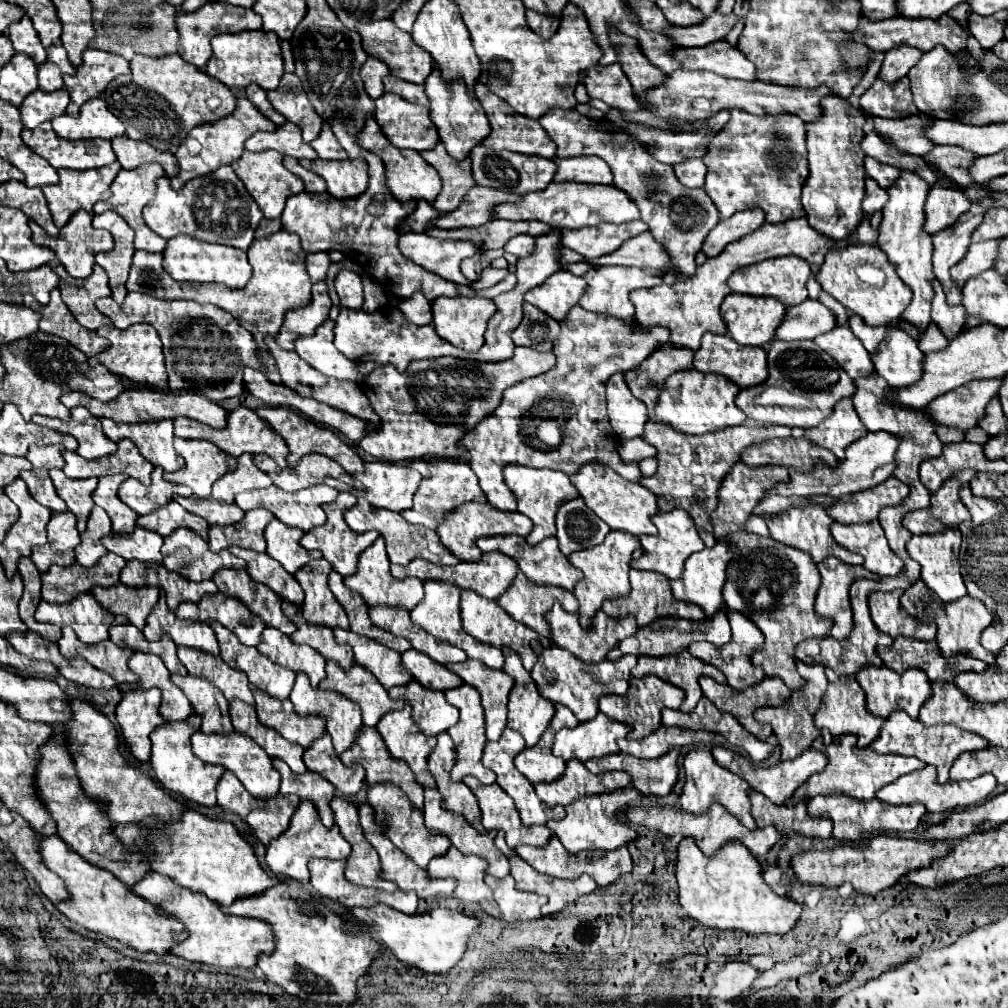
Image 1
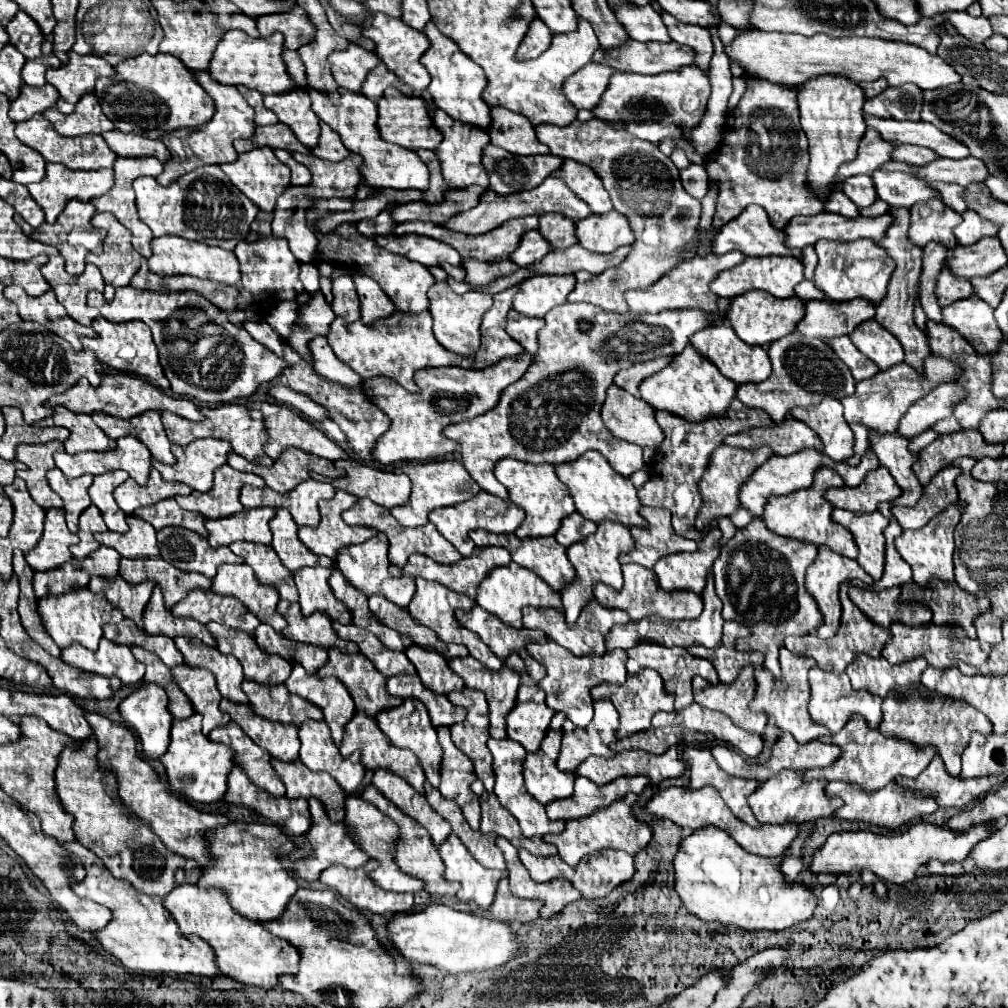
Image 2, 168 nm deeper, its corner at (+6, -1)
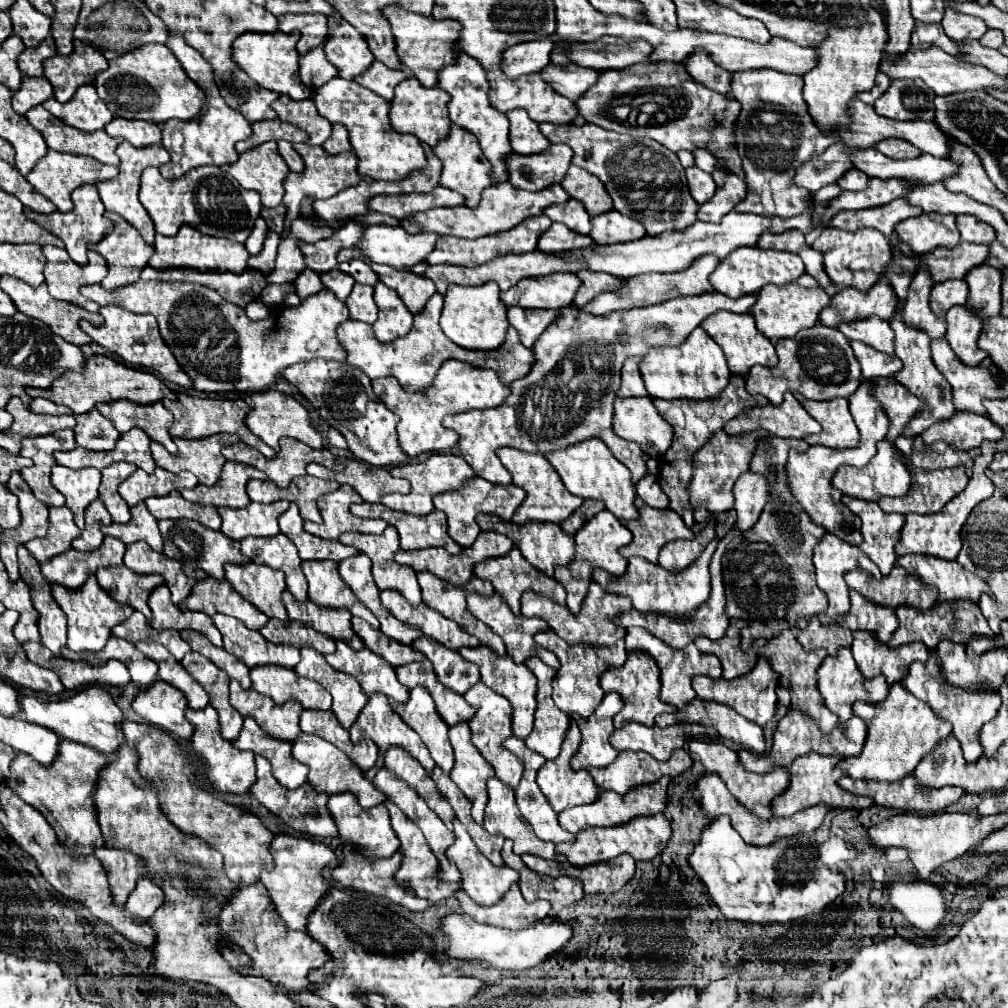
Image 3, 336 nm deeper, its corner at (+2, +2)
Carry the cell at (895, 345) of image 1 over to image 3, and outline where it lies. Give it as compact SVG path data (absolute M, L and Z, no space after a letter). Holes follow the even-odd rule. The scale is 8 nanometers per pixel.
M868 316L862 320L840 324L838 330L842 330L842 334L846 334L848 340L858 340L880 352L894 354L894 330L890 328L890 322L878 316Z

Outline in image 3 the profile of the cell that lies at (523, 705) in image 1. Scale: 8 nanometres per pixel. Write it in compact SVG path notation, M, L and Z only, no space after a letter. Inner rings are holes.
M530 658L526 666L538 678L538 708L534 730L524 742L530 750L542 754L546 760L556 760L570 728L570 716L558 710L552 700L552 678L556 676L556 670L546 666L540 658Z

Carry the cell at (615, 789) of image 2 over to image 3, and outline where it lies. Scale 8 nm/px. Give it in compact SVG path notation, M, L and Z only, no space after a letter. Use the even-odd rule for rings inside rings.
M670 776L660 778L658 782L650 784L650 786L640 786L638 790L630 790L630 794L620 796L608 790L602 790L602 798L598 798L598 802L594 802L594 806L576 806L570 810L564 810L562 814L558 814L560 818L560 826L572 834L578 834L584 828L610 828L610 826L618 826L618 824L626 824L638 816L650 816L650 814L658 814L666 808L668 802L668 784L672 782Z

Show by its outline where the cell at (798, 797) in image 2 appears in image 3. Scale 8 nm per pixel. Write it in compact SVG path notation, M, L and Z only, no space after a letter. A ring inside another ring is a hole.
M806 754L806 756L800 756L792 762L790 766L790 786L784 794L780 794L778 798L774 798L774 816L792 816L796 812L802 812L810 806L816 806L816 804L832 804L832 806L838 806L838 808L856 808L856 810L862 810L862 808L870 808L874 804L872 798L868 796L854 796L846 790L842 790L838 786L838 780L842 778L842 770L838 770L838 764L840 764L842 758L836 758L836 756L822 756L822 754Z

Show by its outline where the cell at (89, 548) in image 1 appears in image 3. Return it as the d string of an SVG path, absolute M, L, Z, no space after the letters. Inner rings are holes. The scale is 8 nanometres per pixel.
M91 524L91 526L86 526L86 528L82 530L82 534L72 542L72 548L82 550L82 552L86 552L86 550L96 550L96 548L102 544L102 540L104 540L104 534L100 532L102 525L106 524Z

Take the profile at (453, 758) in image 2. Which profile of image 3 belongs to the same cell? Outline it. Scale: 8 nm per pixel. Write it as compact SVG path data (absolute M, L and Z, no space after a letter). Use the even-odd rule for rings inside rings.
M458 722L450 728L450 744L456 754L452 768L454 784L472 800L472 818L482 824L484 808L488 802L486 780L494 776L494 768L486 762L480 750L470 740L470 728L466 722Z

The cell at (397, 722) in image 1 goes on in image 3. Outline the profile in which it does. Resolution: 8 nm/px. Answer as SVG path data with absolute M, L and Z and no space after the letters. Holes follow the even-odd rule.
M416 686L410 690L410 698L404 704L392 700L392 708L400 714L400 718L418 732L426 748L430 750L434 762L450 774L454 766L454 752L448 742L448 724L436 710L436 704L430 692L424 686Z

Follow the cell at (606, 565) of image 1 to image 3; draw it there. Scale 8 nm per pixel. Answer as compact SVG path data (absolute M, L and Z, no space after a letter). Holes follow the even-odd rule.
M608 510L596 514L594 518L590 518L578 532L576 532L576 552L574 552L574 560L568 566L558 566L554 578L566 588L568 592L568 600L566 606L570 608L572 614L578 614L582 600L588 592L588 584L592 582L592 570L594 568L604 568L610 574L618 576L622 572L626 572L628 560L624 556L620 556L618 548L626 546L632 540L632 532Z

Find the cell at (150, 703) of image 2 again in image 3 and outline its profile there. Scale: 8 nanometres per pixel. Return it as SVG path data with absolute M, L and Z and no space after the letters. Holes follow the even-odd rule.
M156 680L148 690L140 692L134 698L132 708L146 722L168 732L174 738L188 740L194 734L194 726L184 716L188 698L178 688L162 680Z

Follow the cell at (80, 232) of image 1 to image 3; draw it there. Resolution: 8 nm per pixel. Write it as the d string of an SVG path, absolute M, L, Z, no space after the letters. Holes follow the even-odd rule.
M82 184L72 192L72 202L74 208L70 212L52 212L52 214L38 214L30 208L24 210L26 216L30 216L34 222L38 222L42 228L50 230L54 236L58 236L64 244L66 244L66 252L70 254L70 258L74 262L78 262L78 266L86 264L86 252L90 244L100 242L108 232L110 232L110 220L104 216L104 204L98 196L98 190L94 184Z

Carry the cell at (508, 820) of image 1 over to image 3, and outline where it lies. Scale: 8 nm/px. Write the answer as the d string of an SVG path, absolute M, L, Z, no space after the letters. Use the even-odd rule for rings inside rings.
M496 777L487 780L488 802L485 808L484 828L490 834L502 834L504 838L510 838L514 842L514 854L532 854L544 860L556 860L554 844L548 844L540 840L534 830L530 830L530 824L520 816L519 808L516 804L514 790L504 785Z

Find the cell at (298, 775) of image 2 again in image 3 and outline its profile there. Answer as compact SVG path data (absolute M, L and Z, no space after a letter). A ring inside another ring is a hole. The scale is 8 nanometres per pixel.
M304 732L298 734L298 738L294 740L292 754L294 754L294 758L298 762L302 762L302 764L306 764L310 768L308 782L312 782L318 792L328 792L328 794L334 794L334 792L352 792L358 798L362 808L372 808L372 806L376 806L376 804L386 800L386 794L380 792L374 786L374 782L368 780L364 776L364 772L358 766L354 766L352 760L344 752L336 750L330 742L318 738L318 736L310 736L310 734L304 734Z

